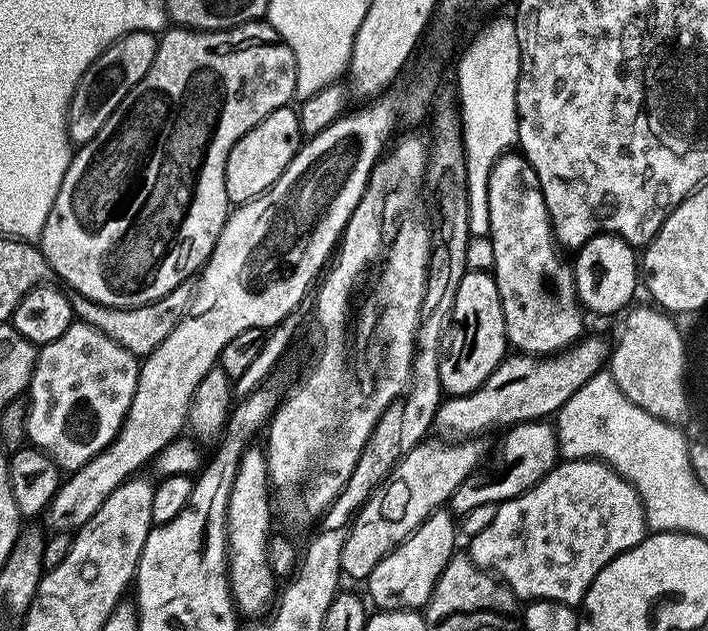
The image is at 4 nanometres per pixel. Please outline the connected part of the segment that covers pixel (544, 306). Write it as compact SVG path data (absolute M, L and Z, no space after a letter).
M509 154L507 156L502 157L501 160L496 163L494 166L494 170L490 174L490 210L492 213L490 214L490 226L491 226L491 234L489 236L490 245L492 244L492 252L494 254L494 275L496 277L496 281L499 284L499 292L500 297L502 298L502 306L503 306L503 314L506 317L506 330L507 330L507 338L509 345L515 349L517 353L527 354L530 356L534 356L537 358L552 358L557 354L561 354L563 352L568 351L573 347L585 335L586 332L586 324L576 324L576 320L572 320L572 324L568 324L568 328L560 328L560 324L556 324L556 308L552 308L549 305L549 300L541 301L541 290L540 283L547 278L553 277L556 272L561 269L562 264L559 264L556 254L556 243L555 243L555 235L552 231L552 220L548 217L548 207L546 206L546 202L544 201L544 192L540 188L540 179L538 178L538 174L532 168L532 164L528 161L528 157L523 154Z

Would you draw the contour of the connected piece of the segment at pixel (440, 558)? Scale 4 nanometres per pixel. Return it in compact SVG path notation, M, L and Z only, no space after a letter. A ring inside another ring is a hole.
M441 510L426 518L425 522L408 540L402 542L370 574L366 588L372 595L371 603L381 612L420 612L428 607L438 578L458 555L456 548L458 520L451 511Z

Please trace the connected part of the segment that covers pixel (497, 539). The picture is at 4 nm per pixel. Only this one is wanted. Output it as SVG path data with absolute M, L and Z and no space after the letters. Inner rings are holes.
M595 458L570 460L557 466L550 475L532 487L526 494L522 494L516 500L508 500L499 505L497 518L494 519L494 522L486 530L483 530L482 534L471 537L470 544L472 544L472 549L470 549L470 555L473 562L484 572L493 573L503 580L508 589L522 602L549 600L550 602L562 602L566 606L579 609L583 605L590 586L598 578L598 574L602 574L602 570L606 570L606 566L610 566L610 562L614 562L622 554L637 548L646 539L649 532L648 513L644 511L644 504L640 501L640 496L636 493L635 486L629 480L623 480L614 469Z

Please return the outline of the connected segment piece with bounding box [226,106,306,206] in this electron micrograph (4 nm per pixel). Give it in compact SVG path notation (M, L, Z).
M289 106L270 114L266 122L254 126L238 146L230 154L230 162L226 162L226 194L229 205L249 204L262 194L266 194L286 174L290 162L300 153L306 137L302 130L299 111Z

